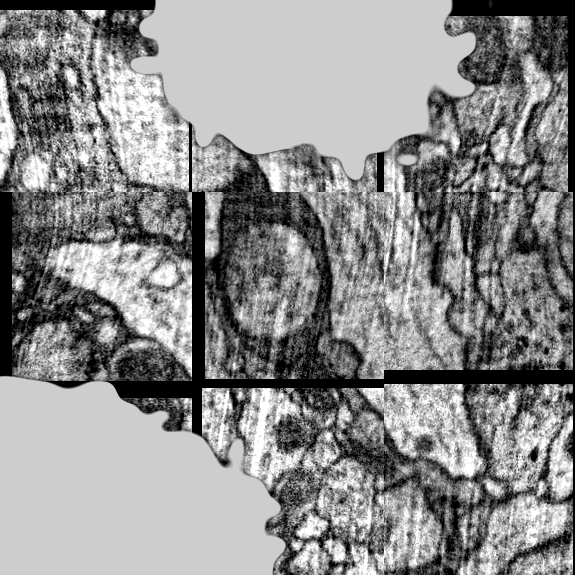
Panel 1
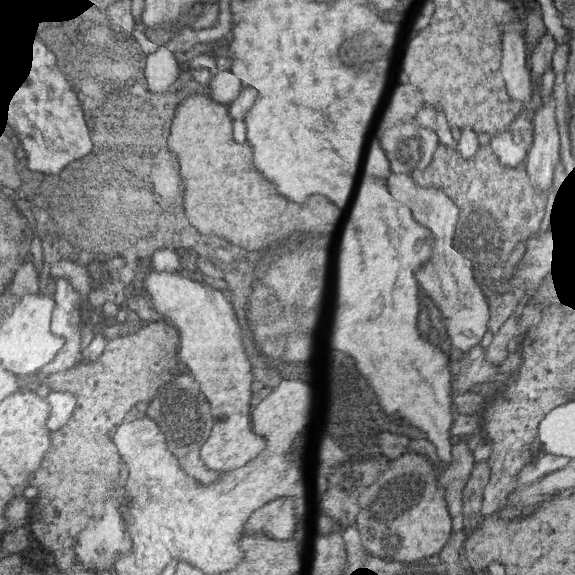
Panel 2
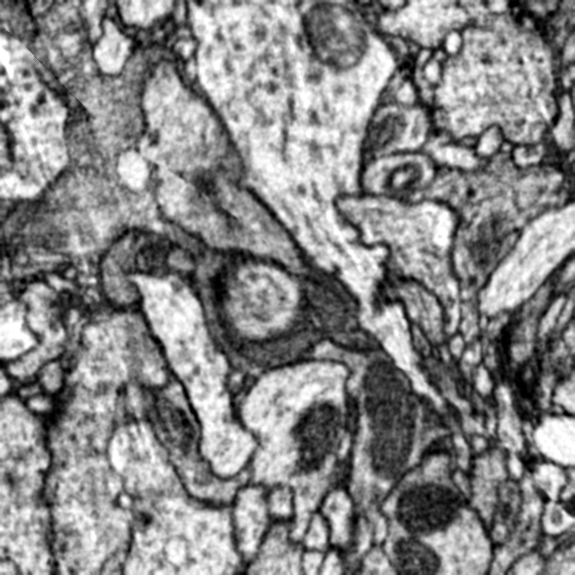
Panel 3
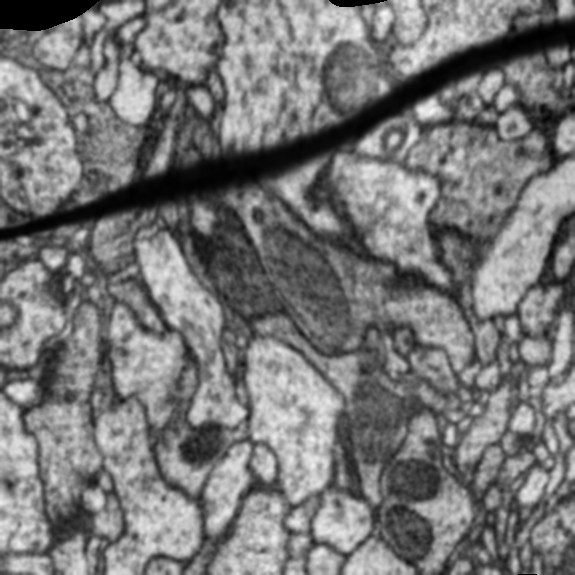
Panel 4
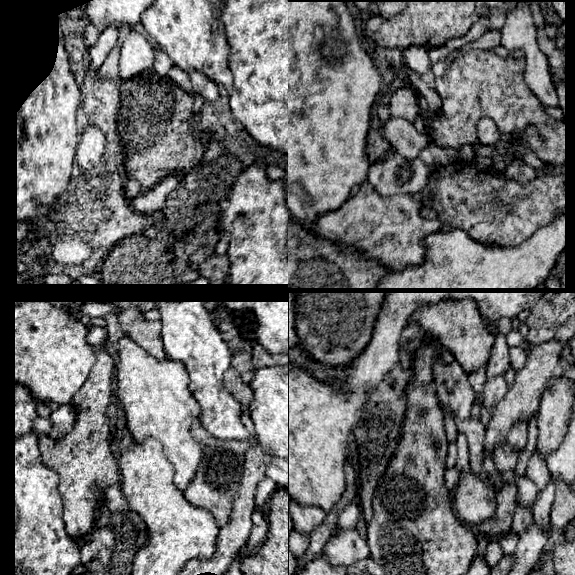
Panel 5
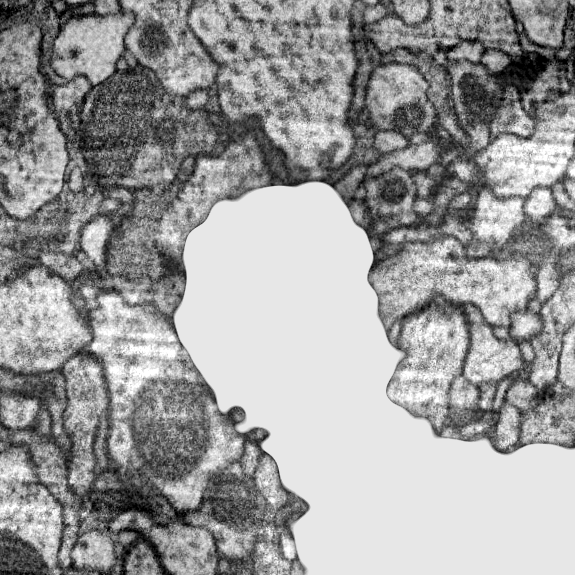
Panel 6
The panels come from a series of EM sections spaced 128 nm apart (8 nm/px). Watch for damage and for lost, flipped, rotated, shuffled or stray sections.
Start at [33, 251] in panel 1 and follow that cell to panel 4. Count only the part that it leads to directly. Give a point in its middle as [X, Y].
[164, 268]

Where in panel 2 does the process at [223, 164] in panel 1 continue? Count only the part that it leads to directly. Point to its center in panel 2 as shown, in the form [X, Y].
[224, 197]

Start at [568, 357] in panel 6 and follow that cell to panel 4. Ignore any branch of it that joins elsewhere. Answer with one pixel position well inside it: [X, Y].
[565, 257]

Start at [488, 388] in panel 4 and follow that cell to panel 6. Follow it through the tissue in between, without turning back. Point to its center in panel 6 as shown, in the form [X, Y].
[508, 427]

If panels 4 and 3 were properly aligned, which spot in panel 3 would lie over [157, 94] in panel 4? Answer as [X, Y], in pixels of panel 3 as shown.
[131, 49]

